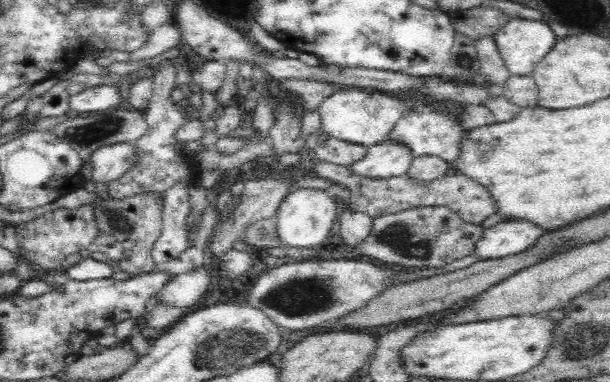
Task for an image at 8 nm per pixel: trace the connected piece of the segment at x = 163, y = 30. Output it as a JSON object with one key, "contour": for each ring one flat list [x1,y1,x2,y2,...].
{"contour":[[172,21,158,27,140,48,128,52,130,58,126,61,130,63,142,62,147,58,158,56,158,54,162,54,166,50,170,50,170,48,178,48,182,43,181,29]]}

